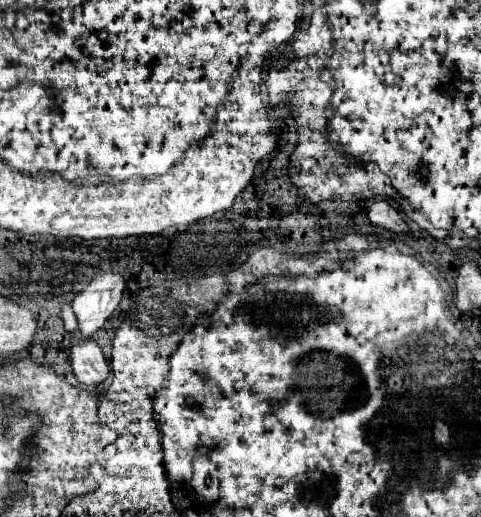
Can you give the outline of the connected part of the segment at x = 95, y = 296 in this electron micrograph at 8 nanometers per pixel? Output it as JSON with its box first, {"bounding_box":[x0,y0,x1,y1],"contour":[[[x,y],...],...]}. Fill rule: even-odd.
{"bounding_box":[72,270,124,338],"contour":[[[106,270],[96,276],[72,302],[72,312],[78,320],[78,330],[82,336],[90,338],[102,328],[102,324],[118,308],[124,292],[124,280],[118,272]]]}

